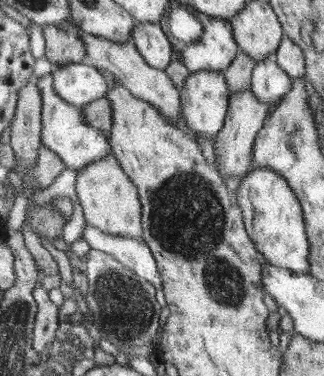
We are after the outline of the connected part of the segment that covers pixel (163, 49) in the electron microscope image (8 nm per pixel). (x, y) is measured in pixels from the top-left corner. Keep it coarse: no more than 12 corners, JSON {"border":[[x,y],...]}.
{"border":[[137,23],[132,41],[149,65],[176,56],[161,23]]}

